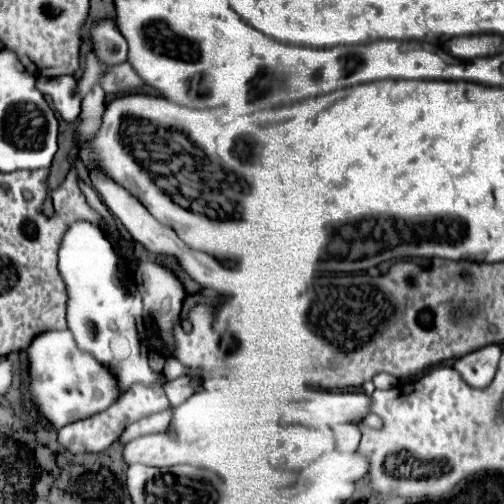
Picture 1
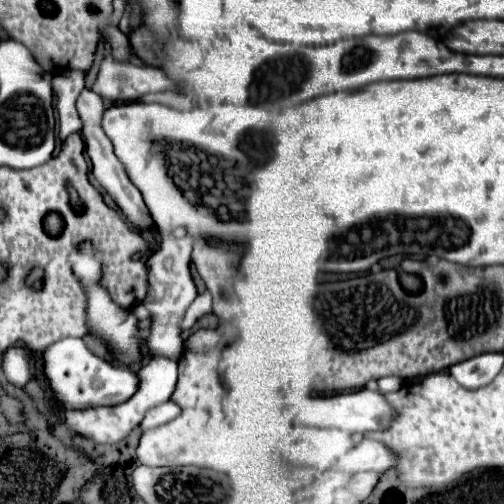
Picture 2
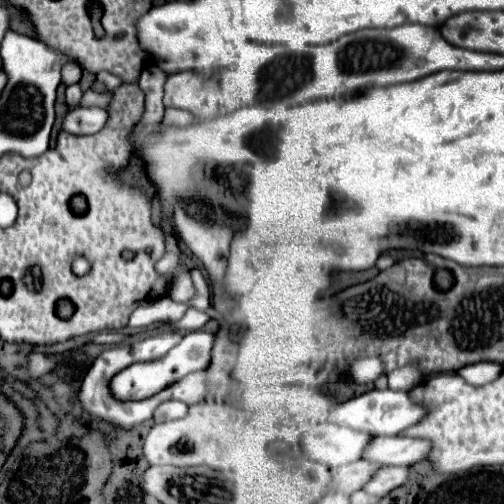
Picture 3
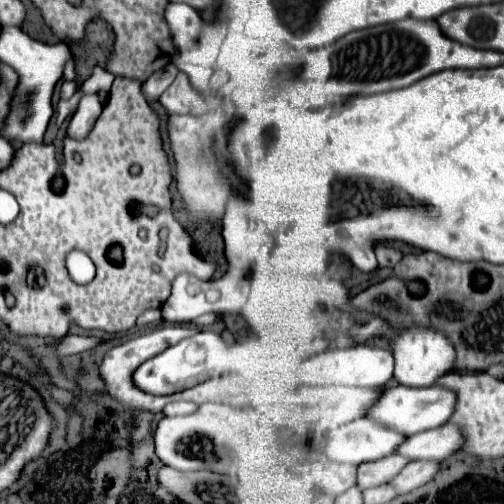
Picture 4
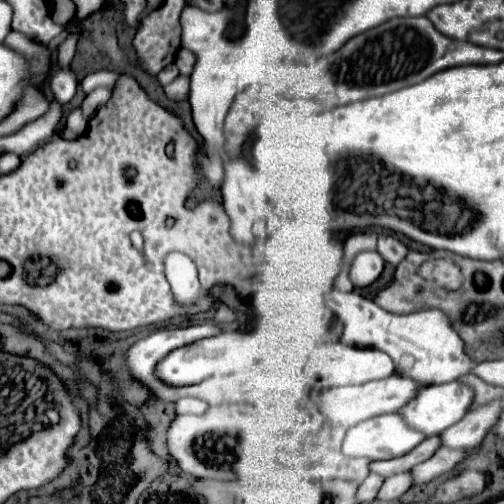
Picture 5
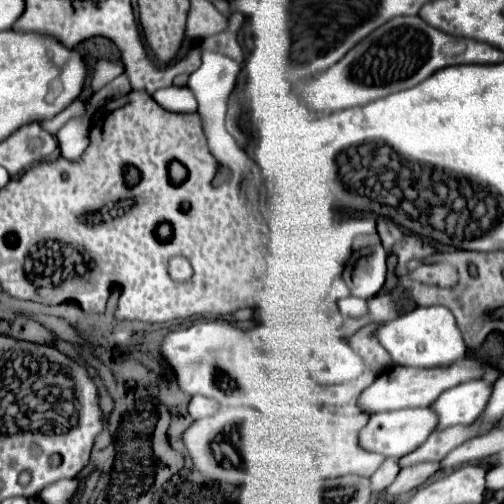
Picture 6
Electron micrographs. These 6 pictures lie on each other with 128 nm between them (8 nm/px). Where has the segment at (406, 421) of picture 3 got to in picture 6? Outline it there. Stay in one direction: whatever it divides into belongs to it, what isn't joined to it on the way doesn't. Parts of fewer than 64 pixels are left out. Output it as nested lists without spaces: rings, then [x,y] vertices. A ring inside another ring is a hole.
[[[470,380],[458,388],[444,392],[432,408],[440,416],[438,428],[450,428],[456,424],[472,424],[484,412],[492,394],[492,384],[484,380]]]

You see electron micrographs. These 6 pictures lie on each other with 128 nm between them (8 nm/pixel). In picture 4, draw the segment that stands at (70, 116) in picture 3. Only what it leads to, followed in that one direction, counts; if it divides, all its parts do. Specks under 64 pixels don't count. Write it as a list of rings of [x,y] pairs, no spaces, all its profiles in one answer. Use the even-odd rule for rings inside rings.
[[[84,94],[80,98],[80,104],[78,104],[78,110],[74,114],[72,124],[68,126],[68,136],[76,138],[76,140],[82,140],[82,136],[92,130],[98,116],[100,116],[98,94]]]

